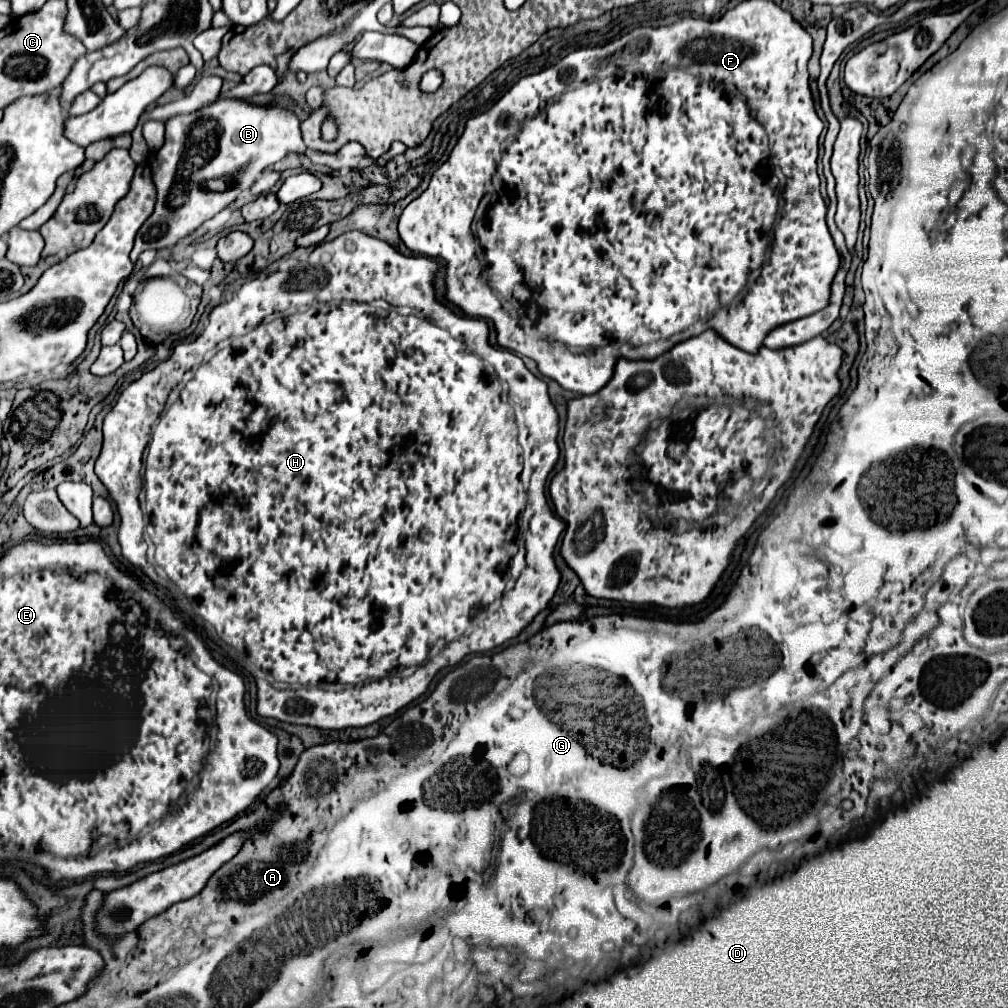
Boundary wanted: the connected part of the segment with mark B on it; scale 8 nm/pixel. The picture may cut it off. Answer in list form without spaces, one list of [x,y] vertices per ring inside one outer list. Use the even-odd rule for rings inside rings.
[[[227,98],[209,104],[199,112],[173,116],[165,122],[165,144],[149,160],[157,186],[157,204],[153,214],[137,232],[131,260],[135,262],[143,250],[161,250],[177,244],[191,230],[199,228],[205,220],[229,206],[241,194],[241,190],[251,188],[255,178],[267,166],[279,162],[287,152],[305,154],[313,164],[327,164],[333,170],[367,168],[371,164],[389,160],[389,156],[383,156],[381,160],[369,158],[363,146],[357,142],[345,144],[337,154],[331,156],[309,150],[307,146],[303,150],[299,119],[293,116],[293,112],[283,108],[261,108],[243,100]],[[213,178],[227,180],[227,188],[223,192],[211,190],[207,180]]]

